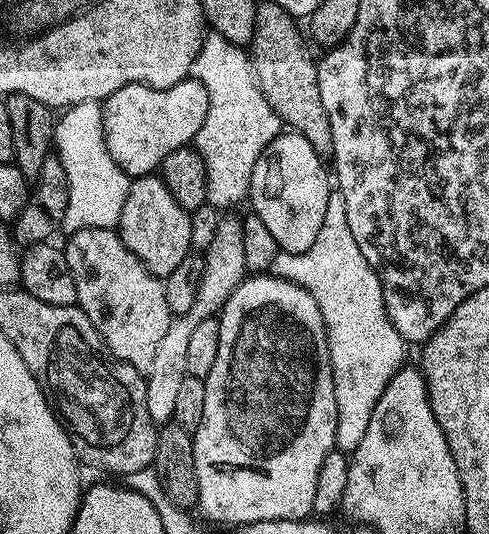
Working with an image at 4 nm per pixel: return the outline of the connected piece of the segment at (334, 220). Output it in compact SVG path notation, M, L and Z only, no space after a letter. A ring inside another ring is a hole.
M339 190L329 191L326 218L322 218L322 230L318 230L314 246L305 252L280 251L274 258L271 271L280 279L304 288L317 303L328 339L334 398L338 406L336 448L350 454L358 442L362 442L374 406L378 406L378 398L382 398L382 390L390 386L390 378L394 378L399 368L405 367L406 342L398 330L394 330L386 314L378 274L370 262L362 258L358 242L354 242L354 234L350 234L346 202Z

